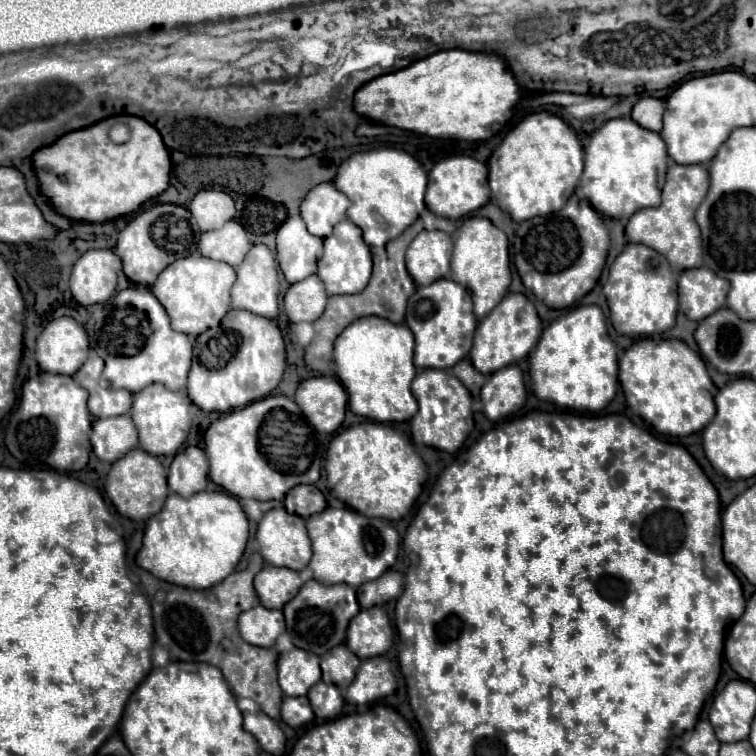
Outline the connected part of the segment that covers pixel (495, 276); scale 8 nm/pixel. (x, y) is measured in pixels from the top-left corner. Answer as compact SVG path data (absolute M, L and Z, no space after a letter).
M474 216L464 220L464 224L456 232L450 268L452 268L452 280L468 288L474 300L474 314L478 318L484 318L506 296L508 286L512 282L506 234L500 228L496 228L488 218Z

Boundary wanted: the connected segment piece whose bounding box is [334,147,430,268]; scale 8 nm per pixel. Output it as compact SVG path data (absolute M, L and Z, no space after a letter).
M393 147L352 154L338 168L334 184L352 200L348 218L364 230L364 240L370 248L373 264L376 265L378 260L379 268L387 268L387 244L400 237L422 214L430 211L424 201L427 183L428 174L416 158Z

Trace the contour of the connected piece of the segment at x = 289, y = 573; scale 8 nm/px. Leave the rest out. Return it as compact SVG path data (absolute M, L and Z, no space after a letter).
M264 566L256 578L254 578L254 588L258 592L260 602L266 608L284 608L292 596L300 590L300 576L298 572L290 568L276 568L276 566Z

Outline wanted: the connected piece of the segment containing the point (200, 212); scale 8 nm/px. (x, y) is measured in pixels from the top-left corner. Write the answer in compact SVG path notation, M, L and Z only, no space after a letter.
M200 190L190 202L188 210L196 218L196 224L202 232L222 228L236 214L234 200L222 190Z

